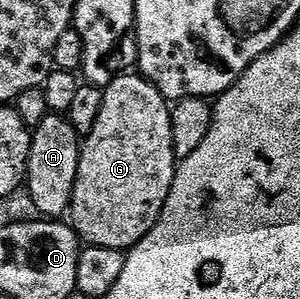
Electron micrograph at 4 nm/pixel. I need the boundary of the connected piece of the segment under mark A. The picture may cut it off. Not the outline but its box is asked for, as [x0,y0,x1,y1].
[27,114,82,218]

